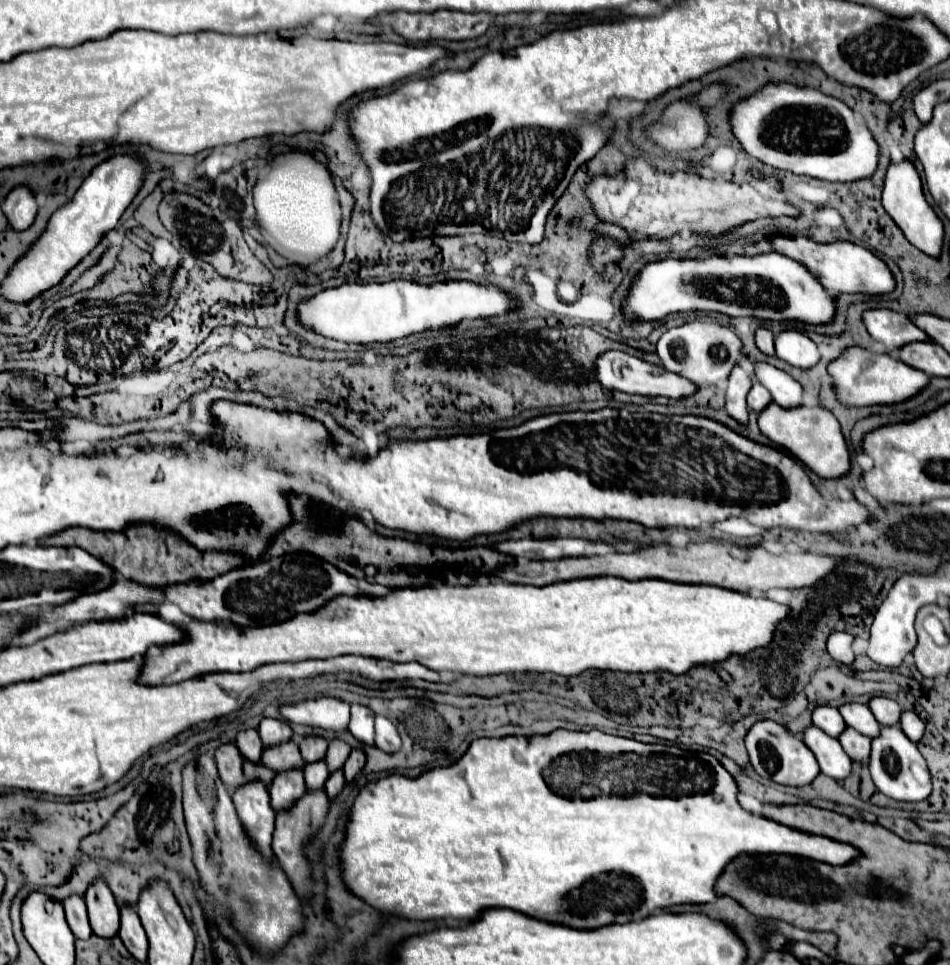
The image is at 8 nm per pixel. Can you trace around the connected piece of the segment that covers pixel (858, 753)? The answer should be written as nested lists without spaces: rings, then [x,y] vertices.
[[[846,728],[840,736],[838,736],[844,752],[856,760],[856,762],[864,762],[868,764],[871,752],[871,739],[866,736],[860,736],[856,730]]]

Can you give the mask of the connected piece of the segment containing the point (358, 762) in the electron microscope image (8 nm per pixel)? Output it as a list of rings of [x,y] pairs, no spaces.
[[[352,748],[346,764],[344,764],[344,776],[346,776],[346,782],[352,782],[354,776],[364,768],[366,764],[366,754],[360,750],[360,748]]]

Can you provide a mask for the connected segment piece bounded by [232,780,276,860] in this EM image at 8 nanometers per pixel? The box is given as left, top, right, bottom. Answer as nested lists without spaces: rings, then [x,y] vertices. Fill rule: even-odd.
[[[262,780],[248,782],[232,794],[232,800],[236,804],[236,812],[244,822],[252,842],[270,860],[274,856],[270,842],[272,842],[276,812],[272,812],[266,784]]]

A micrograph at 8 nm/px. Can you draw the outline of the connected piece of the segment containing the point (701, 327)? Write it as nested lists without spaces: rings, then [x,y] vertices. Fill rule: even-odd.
[[[688,322],[684,326],[672,328],[662,334],[658,340],[658,356],[666,370],[680,374],[698,386],[724,386],[732,368],[742,358],[742,342],[740,338],[726,326],[716,322]]]

